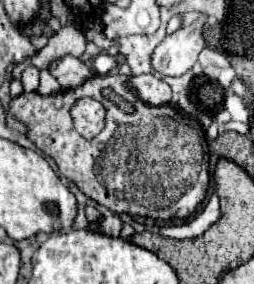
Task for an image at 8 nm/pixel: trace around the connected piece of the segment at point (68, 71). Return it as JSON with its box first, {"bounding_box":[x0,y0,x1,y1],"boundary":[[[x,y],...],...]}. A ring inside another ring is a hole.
{"bounding_box":[50,55,94,89],"boundary":[[[64,55],[56,61],[50,63],[50,73],[58,79],[62,89],[76,89],[80,87],[86,79],[90,79],[94,73],[88,69],[80,59]]]}

